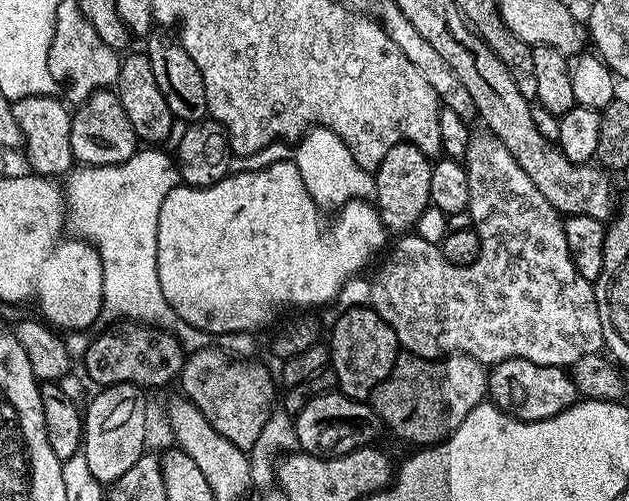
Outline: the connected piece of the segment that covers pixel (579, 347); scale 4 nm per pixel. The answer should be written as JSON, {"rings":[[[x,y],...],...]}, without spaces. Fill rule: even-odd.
{"rings":[[[479,130],[471,132],[470,145],[462,160],[470,181],[470,201],[468,202],[467,214],[472,219],[470,223],[473,230],[480,234],[478,261],[465,267],[459,267],[446,261],[446,257],[435,243],[419,237],[397,238],[400,240],[397,241],[396,248],[392,252],[389,250],[383,256],[385,259],[384,264],[380,267],[380,272],[374,277],[371,276],[372,302],[370,306],[373,311],[377,311],[383,317],[386,325],[390,325],[390,329],[394,329],[397,344],[409,355],[417,355],[423,359],[443,359],[449,355],[469,355],[485,365],[501,363],[507,359],[525,359],[547,367],[571,368],[572,364],[577,363],[583,355],[599,355],[605,350],[602,321],[598,317],[596,288],[586,277],[582,277],[582,273],[578,273],[578,269],[570,257],[570,249],[566,245],[564,219],[560,212],[554,209],[554,205],[550,205],[550,201],[546,201],[546,197],[542,197],[542,193],[538,193],[538,185],[534,185],[534,181],[530,181],[530,177],[522,169],[522,165],[518,165],[518,161],[514,161],[510,149],[506,149],[506,145],[502,145],[502,141],[498,141],[491,131]]]}

